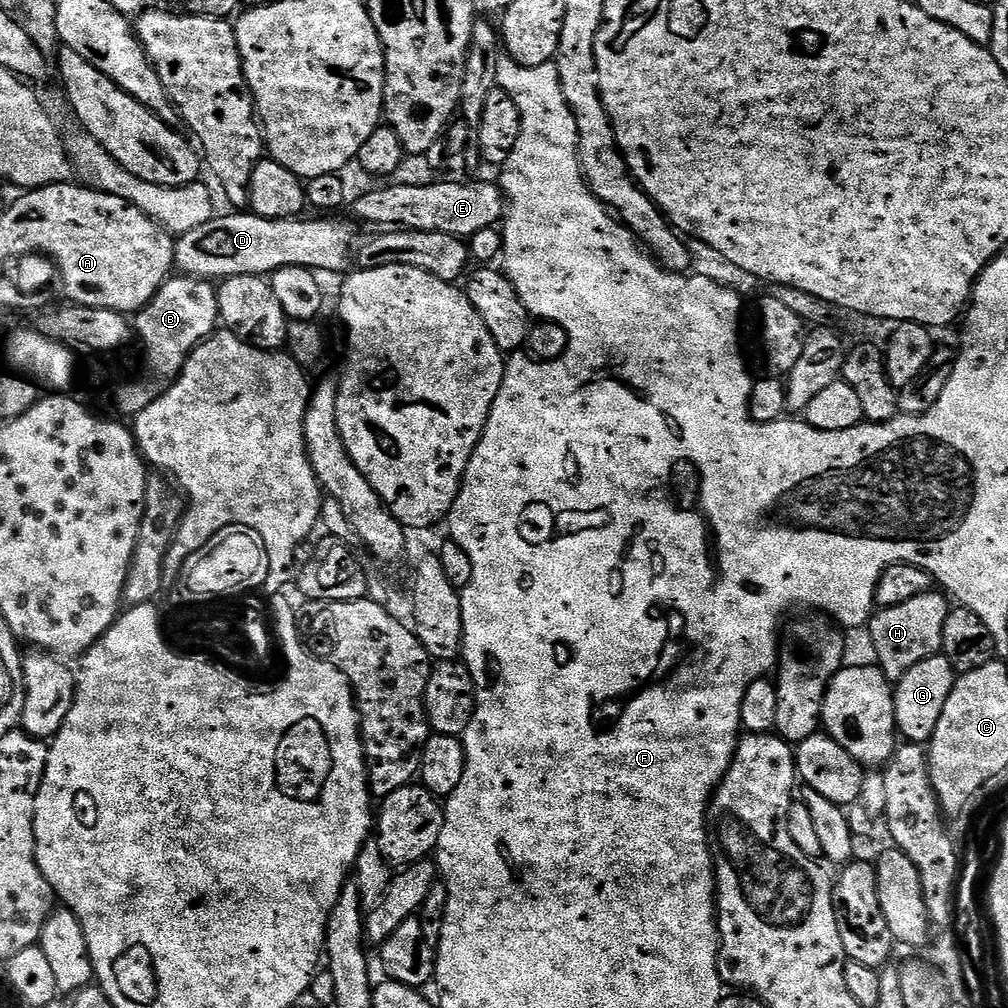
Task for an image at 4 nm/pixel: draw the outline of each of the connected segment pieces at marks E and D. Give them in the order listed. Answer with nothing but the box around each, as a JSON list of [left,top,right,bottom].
[[350,180,506,238],[175,214,356,282]]

